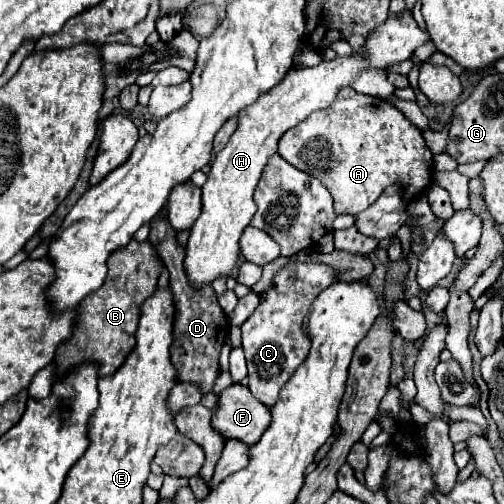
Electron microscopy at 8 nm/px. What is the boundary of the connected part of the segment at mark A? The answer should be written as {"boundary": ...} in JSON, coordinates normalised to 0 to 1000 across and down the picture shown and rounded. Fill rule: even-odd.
{"boundary":[[[679,173],[679,181],[671,181],[671,196],[655,212],[647,212],[647,220],[623,220],[615,236],[603,236],[599,244],[591,244],[591,252],[567,260],[567,268],[560,268],[560,276],[552,280],[552,308],[587,335],[631,351],[655,375],[671,427],[710,427],[714,419],[734,411],[770,367],[798,371],[806,395],[813,399],[849,375],[861,335],[857,300],[845,292],[837,260],[825,248],[817,248],[786,212],[778,212],[762,196],[714,188],[694,173]]]}

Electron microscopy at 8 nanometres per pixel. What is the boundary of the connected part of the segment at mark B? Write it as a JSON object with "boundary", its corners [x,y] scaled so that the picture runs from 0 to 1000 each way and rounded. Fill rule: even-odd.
{"boundary":[[[258,478],[246,494],[230,498],[214,514],[214,546],[206,565],[179,581],[155,609],[155,637],[143,669],[115,688],[107,720],[111,720],[111,752],[131,744],[139,728],[155,728],[155,720],[194,720],[194,748],[210,748],[226,740],[238,720],[250,712],[258,692],[270,685],[270,649],[278,633],[278,605],[290,589],[306,581],[313,565],[313,546],[321,538],[321,518],[310,494],[298,482]]]}

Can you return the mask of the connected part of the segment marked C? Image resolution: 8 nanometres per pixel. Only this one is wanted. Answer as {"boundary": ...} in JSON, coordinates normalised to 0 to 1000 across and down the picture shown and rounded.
{"boundary":[[[571,522],[563,526],[540,554],[540,565],[516,581],[516,605],[496,633],[480,645],[480,692],[492,716],[492,772],[496,780],[524,800],[528,808],[540,808],[552,796],[552,780],[563,768],[567,752],[583,744],[591,724],[603,720],[611,696],[615,696],[615,673],[599,657],[603,629],[623,597],[623,585],[631,585],[639,573],[647,573],[655,562],[663,562],[667,546],[655,526],[643,522]]]}

